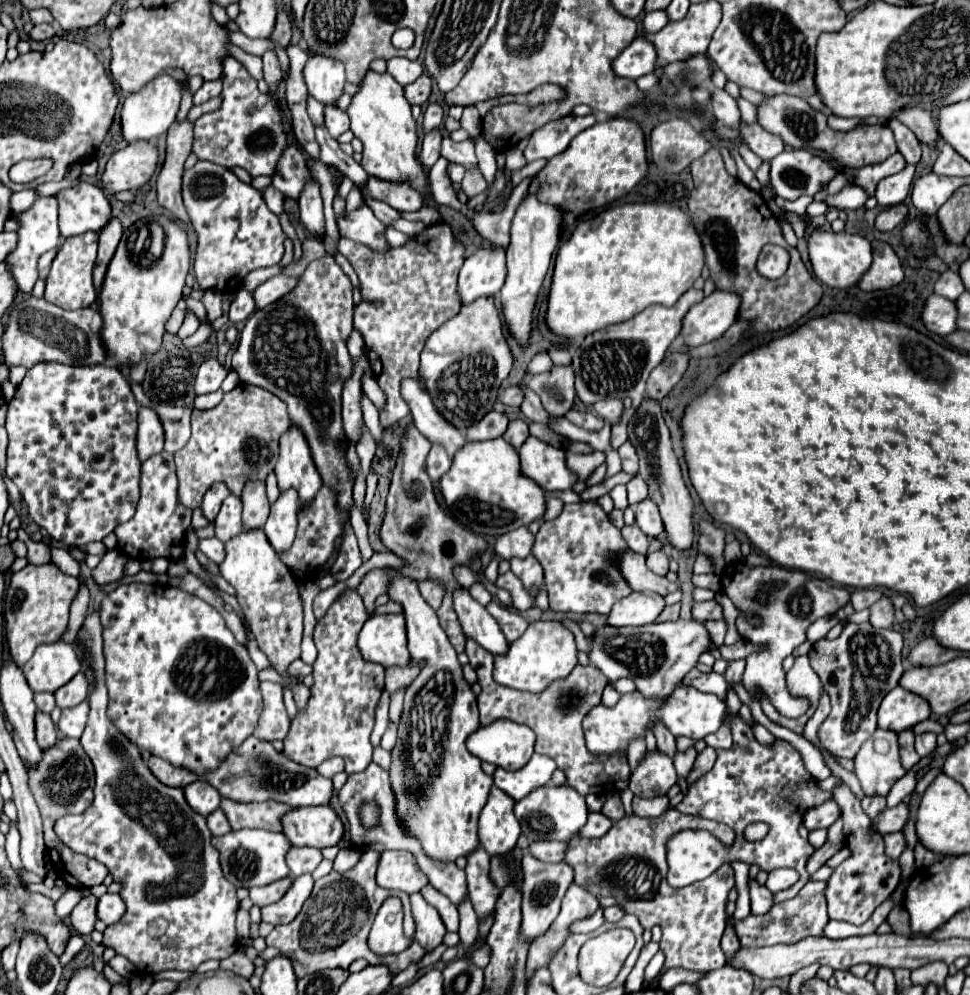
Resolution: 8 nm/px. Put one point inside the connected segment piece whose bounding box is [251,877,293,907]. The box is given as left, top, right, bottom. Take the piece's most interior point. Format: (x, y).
(270, 893)

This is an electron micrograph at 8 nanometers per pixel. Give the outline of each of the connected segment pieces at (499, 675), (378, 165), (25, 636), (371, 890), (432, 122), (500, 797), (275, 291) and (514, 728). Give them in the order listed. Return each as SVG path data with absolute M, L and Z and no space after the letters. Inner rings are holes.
M535 621L535 623L529 623L523 637L509 643L509 653L495 657L493 679L501 685L507 685L519 691L539 693L551 681L559 677L567 677L575 665L577 665L577 647L575 647L573 633L565 629L559 621Z
M369 69L359 83L359 91L353 95L347 107L351 119L351 131L363 141L361 167L375 177L401 181L407 179L419 193L425 193L425 169L417 161L417 125L411 117L411 105L403 97L403 87L389 75Z
M53 561L45 565L27 563L21 571L13 573L5 591L3 617L5 641L13 661L23 667L35 649L43 643L55 643L67 627L69 605L79 589L79 579L63 573Z
M365 851L359 859L359 863L345 871L345 873L337 873L331 871L329 875L321 877L315 881L315 887L309 895L309 899L305 901L301 913L287 925L277 925L269 937L265 939L267 945L277 947L293 965L297 979L307 977L309 973L317 973L321 969L337 969L343 967L347 969L351 965L351 961L363 957L367 959L371 965L377 963L385 963L391 967L393 973L403 971L411 961L419 961L423 957L423 949L421 945L413 939L415 937L415 921L411 915L411 905L409 905L409 895L401 893L401 891L387 891L377 887L375 883L375 869L377 869L377 859L379 853L377 851ZM389 897L399 897L405 909L405 937L411 939L411 945L397 953L397 955L375 955L369 947L367 947L367 935L369 929L373 925L373 919L379 911L379 907L383 905L385 899ZM307 943L339 943L337 947L329 947L329 949L307 949Z
M431 103L431 105L425 109L425 113L423 113L423 131L429 133L429 131L433 131L435 127L443 125L443 119L445 119L443 107L441 107L439 103Z
M495 785L489 791L487 803L479 815L479 841L489 855L507 853L515 847L521 833L519 821L513 815L515 801L505 797Z
M275 275L271 279L267 279L265 283L261 283L255 291L253 291L253 299L257 309L263 309L271 303L275 303L277 299L281 299L285 293L289 293L295 287L297 279L295 277L285 277L285 275Z
M497 719L487 727L479 727L467 739L467 749L475 757L507 771L525 767L533 755L533 745L535 733L527 725L509 719Z

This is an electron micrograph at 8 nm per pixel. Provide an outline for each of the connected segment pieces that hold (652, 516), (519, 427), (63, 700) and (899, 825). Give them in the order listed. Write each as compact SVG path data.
M645 499L635 509L635 523L647 537L657 537L663 533L663 523L657 511L657 505L653 505L651 499Z
M511 419L509 429L503 433L503 439L511 443L515 449L519 449L527 437L529 437L529 427L523 419Z
M81 671L77 673L77 677L73 677L73 681L69 681L69 685L55 691L55 701L57 701L57 707L61 709L75 707L81 701L87 701L87 697L89 697L89 687Z
M899 803L893 809L885 809L879 817L873 819L873 831L879 831L881 835L891 833L891 831L899 831L907 825L909 821L909 803Z

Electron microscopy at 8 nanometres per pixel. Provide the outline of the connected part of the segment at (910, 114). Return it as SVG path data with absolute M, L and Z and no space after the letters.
M909 107L909 109L899 109L891 119L901 121L907 125L923 143L933 147L933 141L937 139L937 131L931 121L931 113L923 107Z

